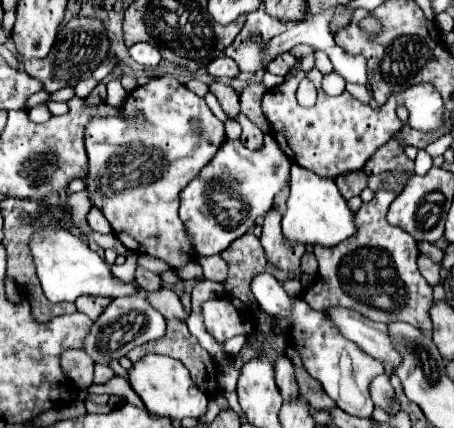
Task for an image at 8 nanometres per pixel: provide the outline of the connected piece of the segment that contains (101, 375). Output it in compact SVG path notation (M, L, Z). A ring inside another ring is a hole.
M96 364L96 372L94 372L94 382L96 382L96 384L104 384L104 382L108 382L112 376L114 376L114 372L112 372L110 366Z

